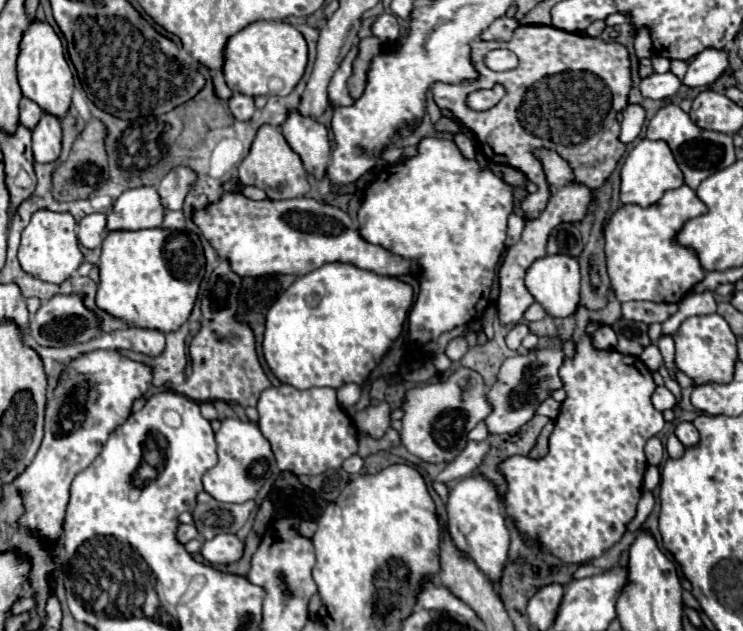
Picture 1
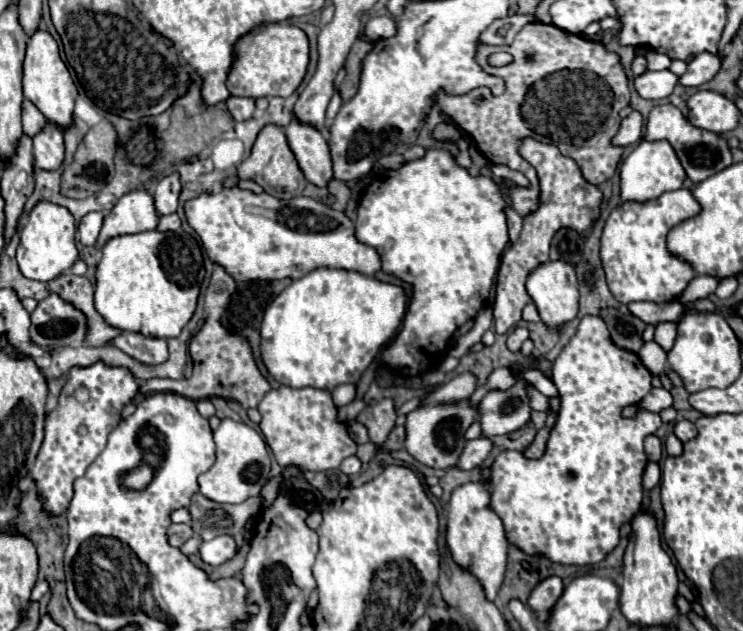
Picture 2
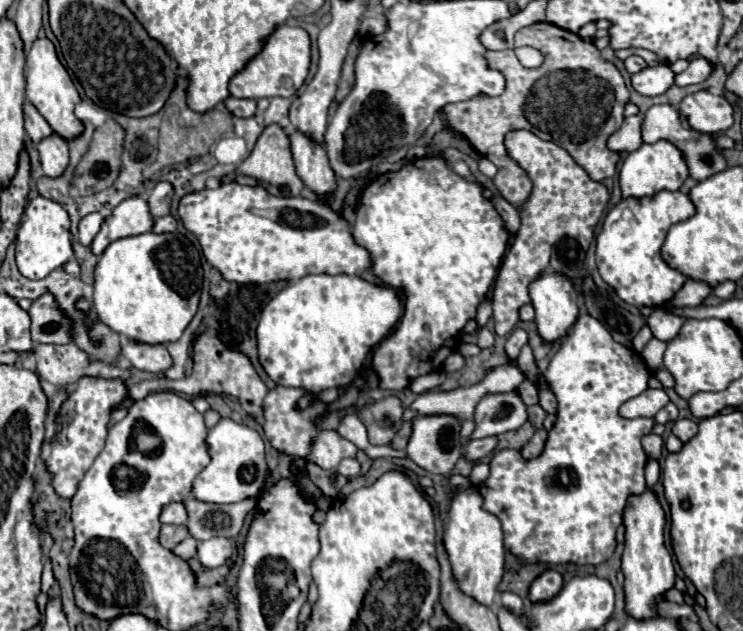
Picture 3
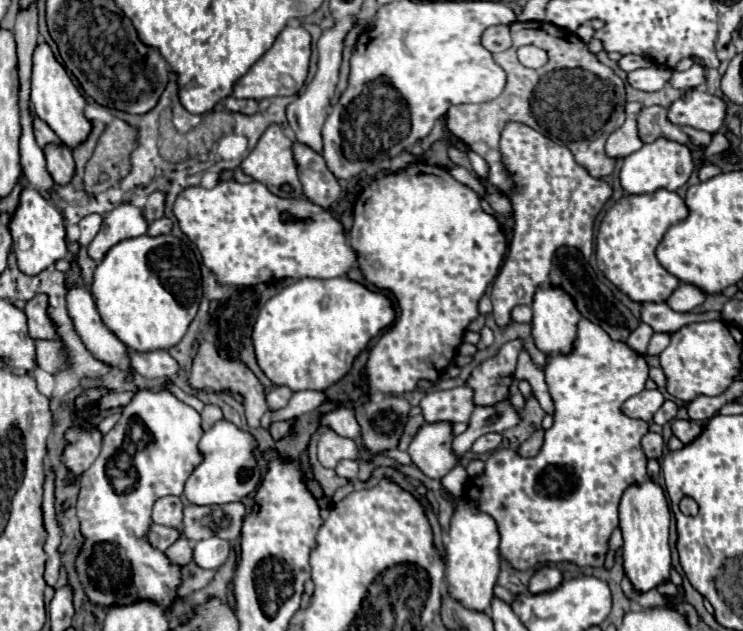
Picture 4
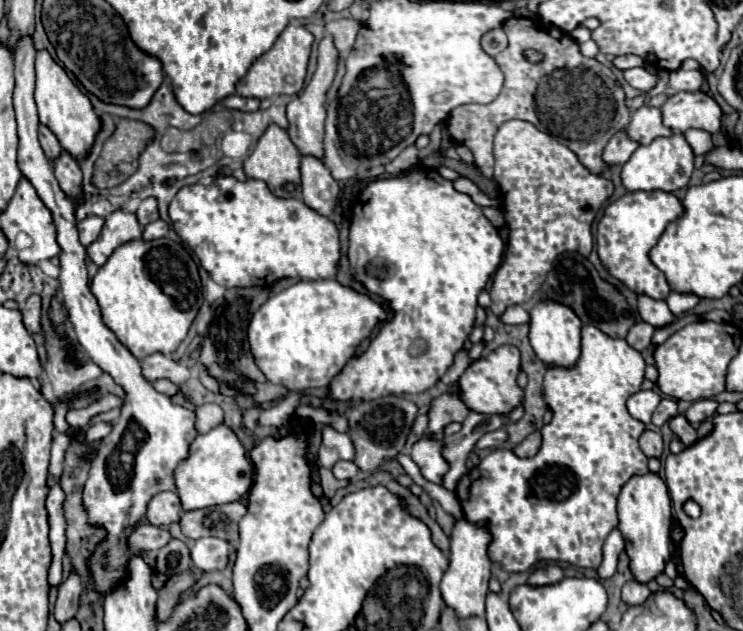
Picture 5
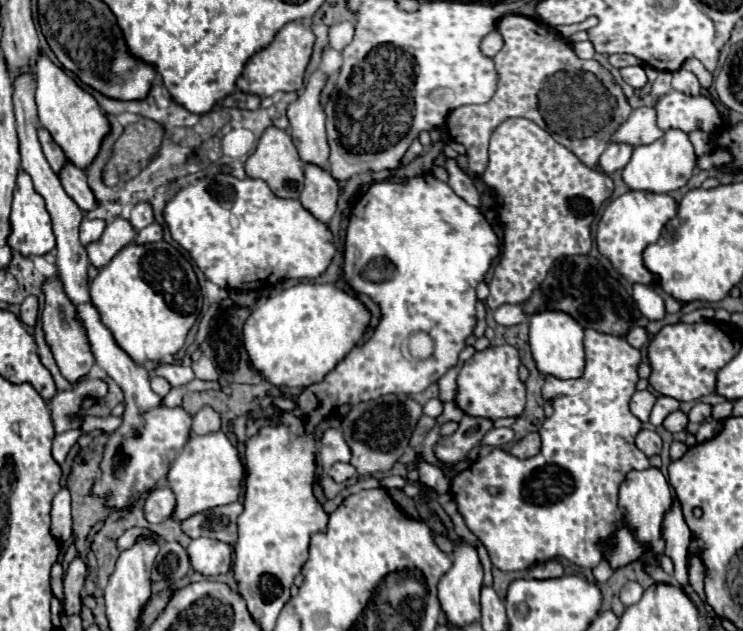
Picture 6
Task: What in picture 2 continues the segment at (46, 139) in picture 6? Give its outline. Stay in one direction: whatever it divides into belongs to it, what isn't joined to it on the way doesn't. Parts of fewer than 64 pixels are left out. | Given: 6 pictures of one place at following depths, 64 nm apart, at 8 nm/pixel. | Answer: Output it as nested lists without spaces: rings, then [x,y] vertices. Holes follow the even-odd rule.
[[[24,100],[22,102],[22,128],[24,128],[24,134],[34,136],[36,132],[42,130],[44,124],[46,124],[44,114],[30,100]]]

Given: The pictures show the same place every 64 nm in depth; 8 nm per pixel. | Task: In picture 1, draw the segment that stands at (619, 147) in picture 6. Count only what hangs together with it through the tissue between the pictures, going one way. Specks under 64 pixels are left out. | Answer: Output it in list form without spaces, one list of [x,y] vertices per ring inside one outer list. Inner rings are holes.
[[[628,104],[622,112],[622,132],[620,132],[620,140],[624,144],[630,144],[632,140],[638,138],[642,126],[644,126],[644,120],[646,120],[646,112],[640,104]]]

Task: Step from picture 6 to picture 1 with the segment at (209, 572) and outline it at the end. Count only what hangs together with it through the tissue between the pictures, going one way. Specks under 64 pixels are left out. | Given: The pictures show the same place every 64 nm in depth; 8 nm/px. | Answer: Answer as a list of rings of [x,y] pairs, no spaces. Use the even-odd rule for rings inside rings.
[[[220,534],[206,540],[202,546],[202,556],[210,564],[230,564],[240,560],[244,554],[244,542],[236,534]]]

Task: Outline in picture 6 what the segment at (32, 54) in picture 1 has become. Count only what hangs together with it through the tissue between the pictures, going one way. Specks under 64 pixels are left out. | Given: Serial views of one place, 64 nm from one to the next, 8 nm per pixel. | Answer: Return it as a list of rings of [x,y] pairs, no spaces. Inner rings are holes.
[[[40,54],[36,60],[36,106],[38,106],[38,120],[40,124],[52,134],[54,142],[60,144],[66,158],[72,160],[78,168],[86,170],[86,166],[98,154],[102,138],[110,132],[110,124],[106,114],[100,110],[96,100],[84,92],[66,72],[56,66],[46,54]]]

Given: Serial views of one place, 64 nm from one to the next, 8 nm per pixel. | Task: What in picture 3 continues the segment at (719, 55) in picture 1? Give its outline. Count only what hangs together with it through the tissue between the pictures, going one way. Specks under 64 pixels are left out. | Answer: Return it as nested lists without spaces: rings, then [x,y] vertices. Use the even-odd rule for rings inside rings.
[[[694,58],[682,74],[676,74],[676,84],[678,86],[690,86],[690,84],[700,84],[704,82],[714,70],[714,64],[704,60],[704,58]]]

